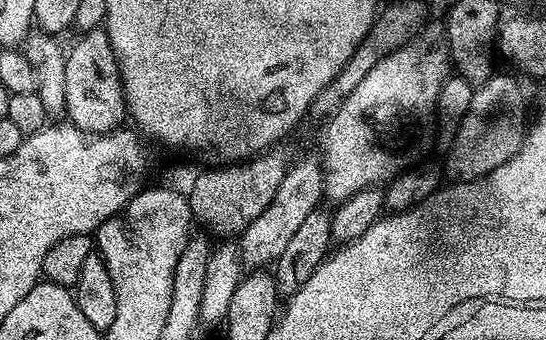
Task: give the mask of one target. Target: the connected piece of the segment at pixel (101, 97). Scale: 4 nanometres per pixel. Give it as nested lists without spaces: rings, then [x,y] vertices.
[[[103,28],[82,33],[65,62],[65,113],[66,119],[92,136],[104,136],[106,132],[117,132],[128,119],[127,103],[119,67],[111,52],[111,43]]]

